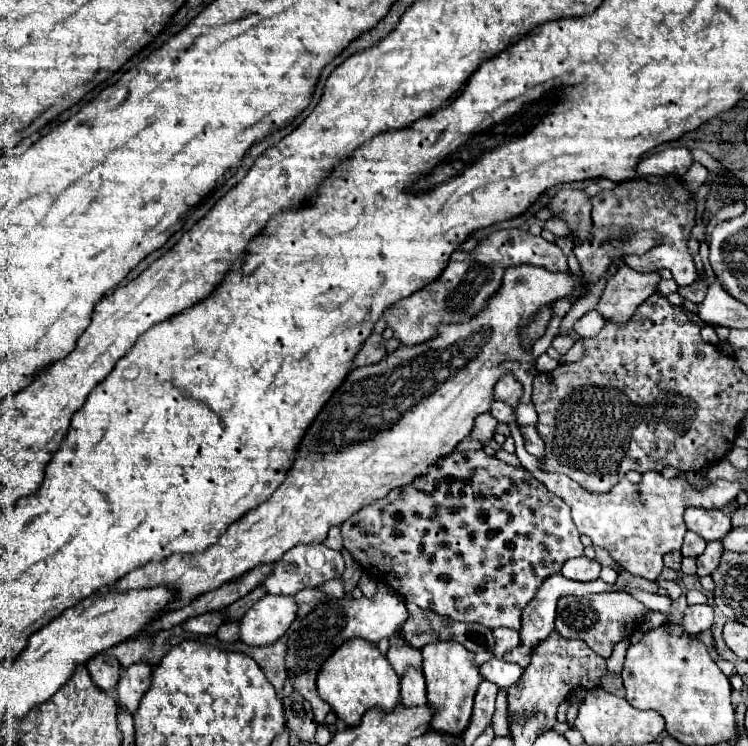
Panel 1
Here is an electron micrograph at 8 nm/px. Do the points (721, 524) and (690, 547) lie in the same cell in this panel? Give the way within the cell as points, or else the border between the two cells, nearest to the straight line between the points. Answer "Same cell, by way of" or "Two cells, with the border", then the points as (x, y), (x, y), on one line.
Two cells, with the border (688, 531), (696, 532), (697, 534), (699, 534), (699, 536), (701, 536), (701, 538), (704, 538), (706, 540), (706, 543)

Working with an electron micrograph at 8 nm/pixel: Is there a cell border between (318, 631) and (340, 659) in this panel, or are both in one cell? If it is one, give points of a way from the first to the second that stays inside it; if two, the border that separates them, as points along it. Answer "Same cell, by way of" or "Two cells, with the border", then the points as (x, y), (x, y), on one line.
Two cells, with the border (318, 692), (316, 681), (319, 670), (337, 648), (342, 647), (350, 639), (365, 639), (368, 640), (368, 643), (376, 643)

